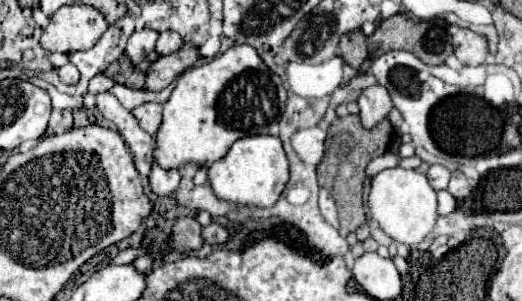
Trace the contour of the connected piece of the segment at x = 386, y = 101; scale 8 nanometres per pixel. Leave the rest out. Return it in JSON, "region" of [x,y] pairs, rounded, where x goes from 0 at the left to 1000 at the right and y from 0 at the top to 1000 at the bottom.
{"region":[[[734,282],[703,289],[692,309],[692,322],[684,329],[684,342],[688,342],[688,362],[692,362],[688,382],[692,382],[692,409],[695,409],[699,429],[718,422],[730,395],[741,389],[741,375],[753,355],[749,316],[745,316],[745,302]]]}

